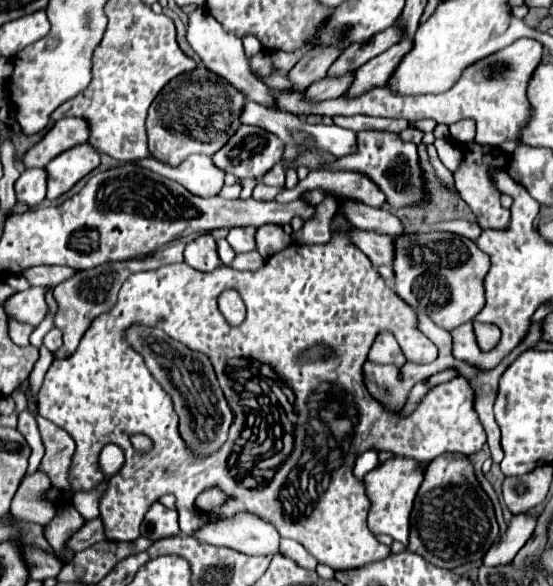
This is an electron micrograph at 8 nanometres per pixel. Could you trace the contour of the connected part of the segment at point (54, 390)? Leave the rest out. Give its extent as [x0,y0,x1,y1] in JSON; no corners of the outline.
[37,232,485,570]

